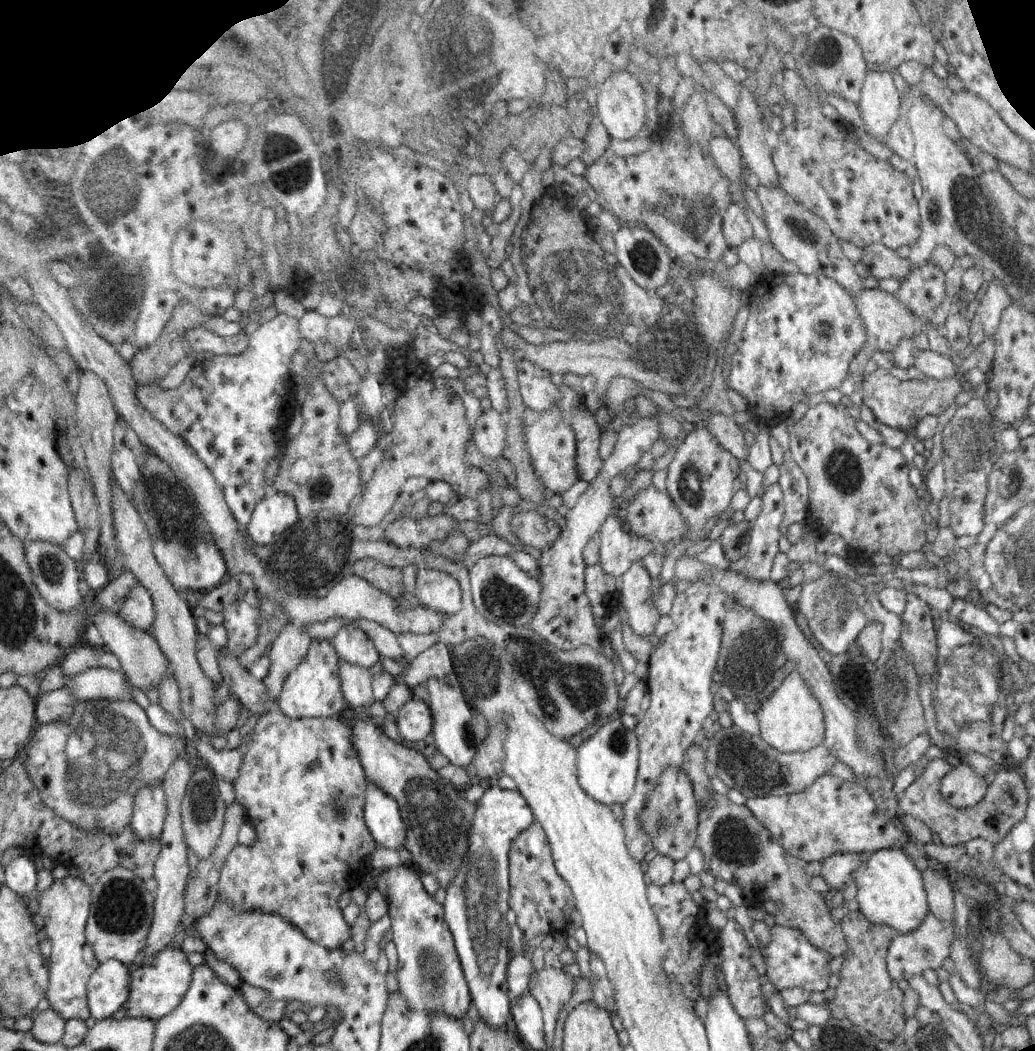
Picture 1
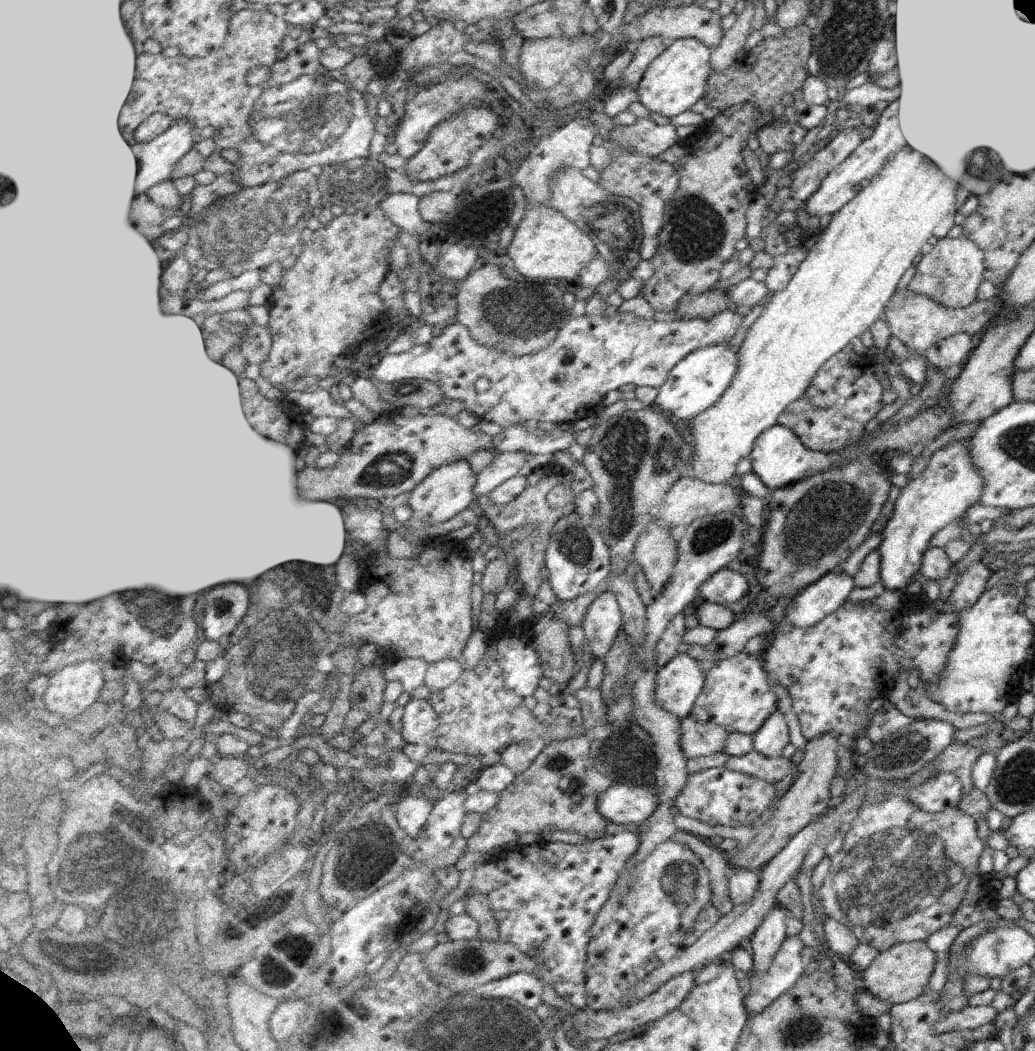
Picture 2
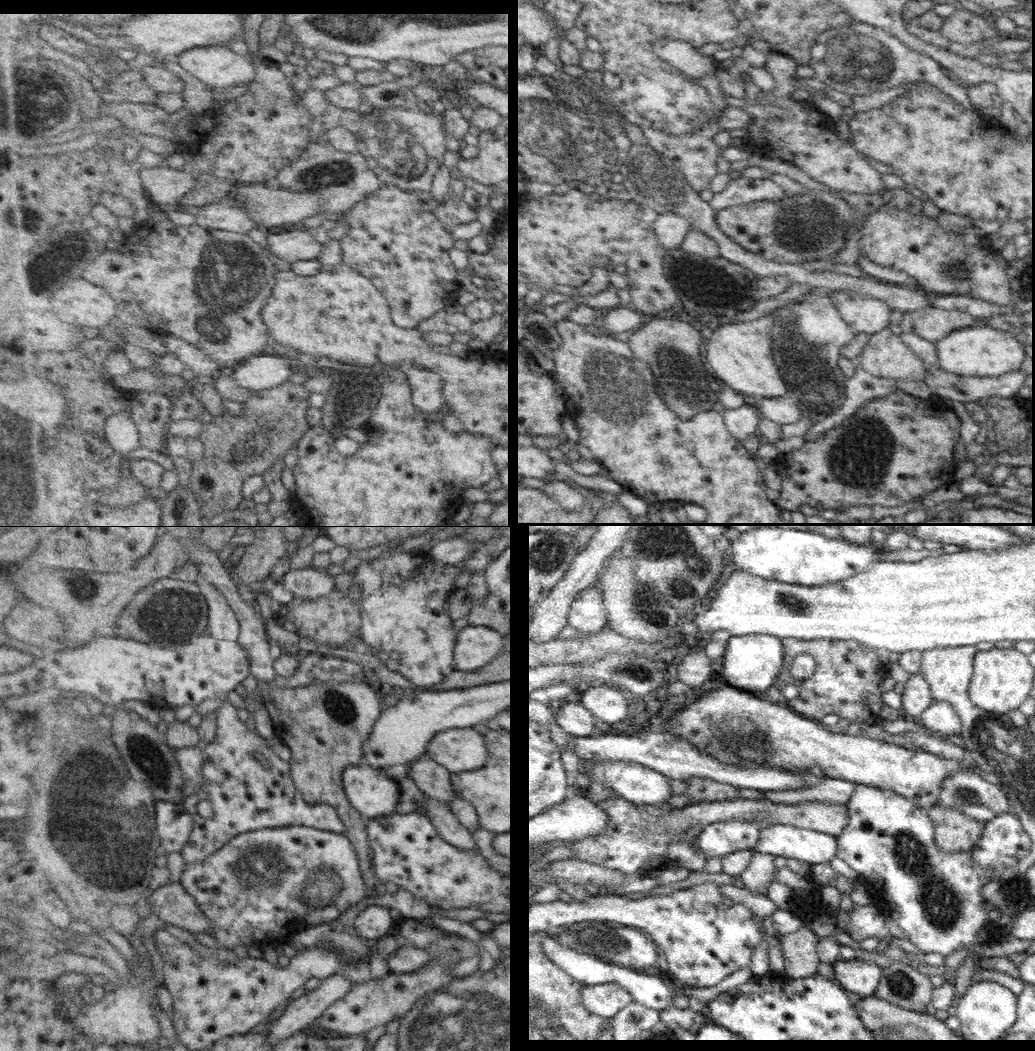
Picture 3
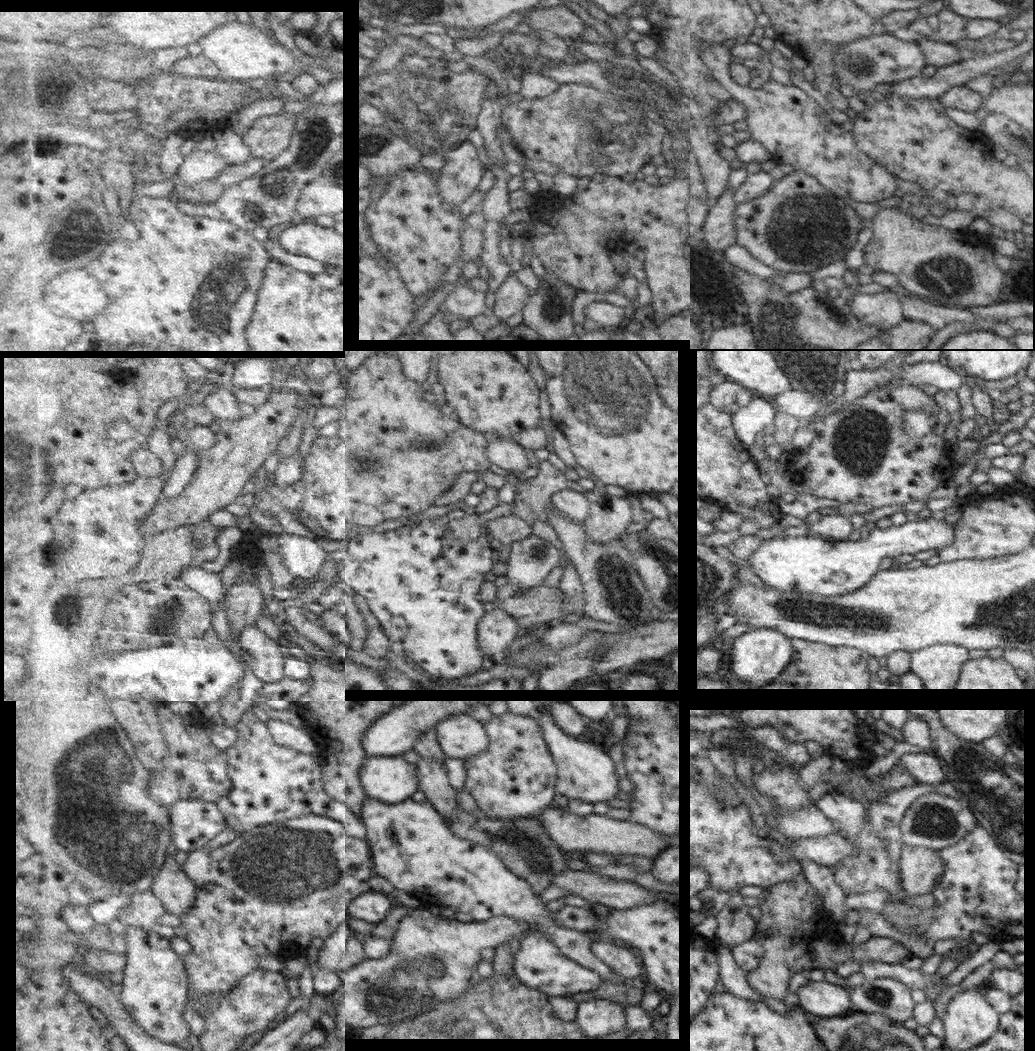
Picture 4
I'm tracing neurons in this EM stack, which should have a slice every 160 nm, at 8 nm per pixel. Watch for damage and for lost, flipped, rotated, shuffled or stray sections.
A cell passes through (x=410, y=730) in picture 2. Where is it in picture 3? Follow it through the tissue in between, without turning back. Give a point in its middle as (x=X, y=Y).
(x=312, y=584)

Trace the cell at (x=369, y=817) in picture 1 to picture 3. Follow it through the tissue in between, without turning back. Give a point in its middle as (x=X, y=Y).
(x=639, y=784)

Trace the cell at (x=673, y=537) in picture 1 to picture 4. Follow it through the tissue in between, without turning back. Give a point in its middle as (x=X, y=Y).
(x=396, y=453)

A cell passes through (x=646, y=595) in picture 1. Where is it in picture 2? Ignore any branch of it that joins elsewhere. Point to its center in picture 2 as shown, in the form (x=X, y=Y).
(x=506, y=464)

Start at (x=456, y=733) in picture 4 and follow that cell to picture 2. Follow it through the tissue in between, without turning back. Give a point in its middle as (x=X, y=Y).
(x=680, y=681)

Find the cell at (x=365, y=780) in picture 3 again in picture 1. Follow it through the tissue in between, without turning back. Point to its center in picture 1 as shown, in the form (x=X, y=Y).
(x=274, y=518)

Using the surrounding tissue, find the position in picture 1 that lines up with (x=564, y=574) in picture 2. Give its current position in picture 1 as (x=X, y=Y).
(x=507, y=579)

